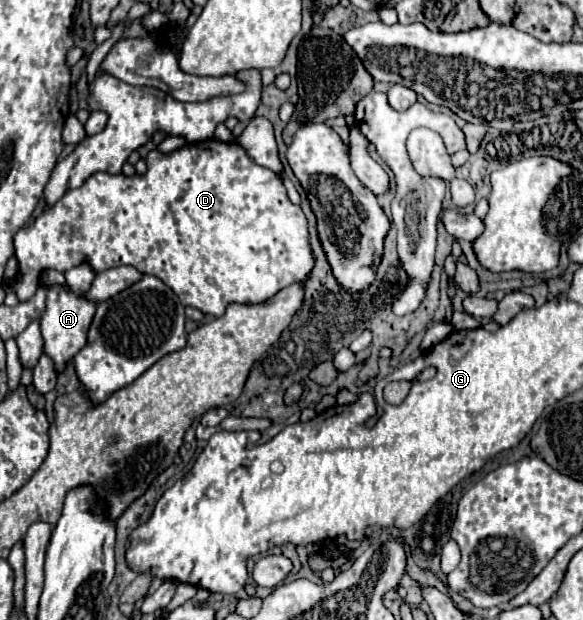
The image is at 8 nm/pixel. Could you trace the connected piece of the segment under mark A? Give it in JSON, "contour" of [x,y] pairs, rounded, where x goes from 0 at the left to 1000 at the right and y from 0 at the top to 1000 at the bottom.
{"contour":[[[149,427],[125,431],[125,434],[111,437],[111,447],[115,447],[115,463],[84,463],[81,498],[67,515],[74,550],[77,550],[74,566],[77,566],[81,576],[87,576],[98,602],[105,602],[111,595],[111,589],[118,582],[125,582],[129,569],[146,560],[149,534],[153,534],[156,515],[160,515],[160,505],[163,505],[163,489],[153,489],[153,485],[139,482],[139,473],[146,473],[146,466],[153,466],[153,460],[163,447],[160,434],[153,434]]]}

